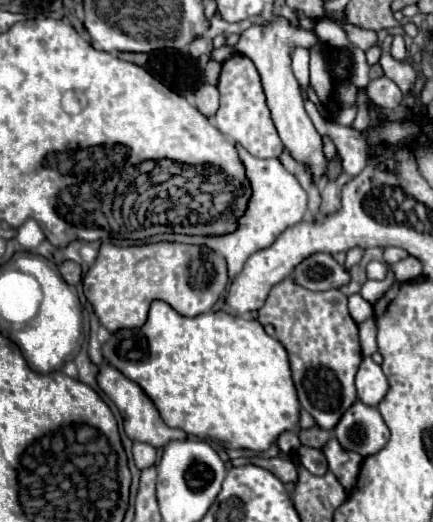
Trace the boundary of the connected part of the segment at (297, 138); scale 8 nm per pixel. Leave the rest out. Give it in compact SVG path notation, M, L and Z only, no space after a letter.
M276 18L270 26L250 26L248 30L244 30L236 44L236 52L248 56L258 68L262 86L264 86L264 94L266 94L266 104L270 108L270 114L272 114L274 126L280 134L280 140L284 142L284 148L290 152L290 156L296 162L300 162L312 174L314 180L320 180L328 166L328 160L322 150L322 136L318 134L318 130L314 128L312 120L308 118L308 114L304 110L300 86L294 78L292 66L290 66L290 54L296 46L312 48L316 42L318 42L318 38L314 36L314 32L290 26L284 18Z

